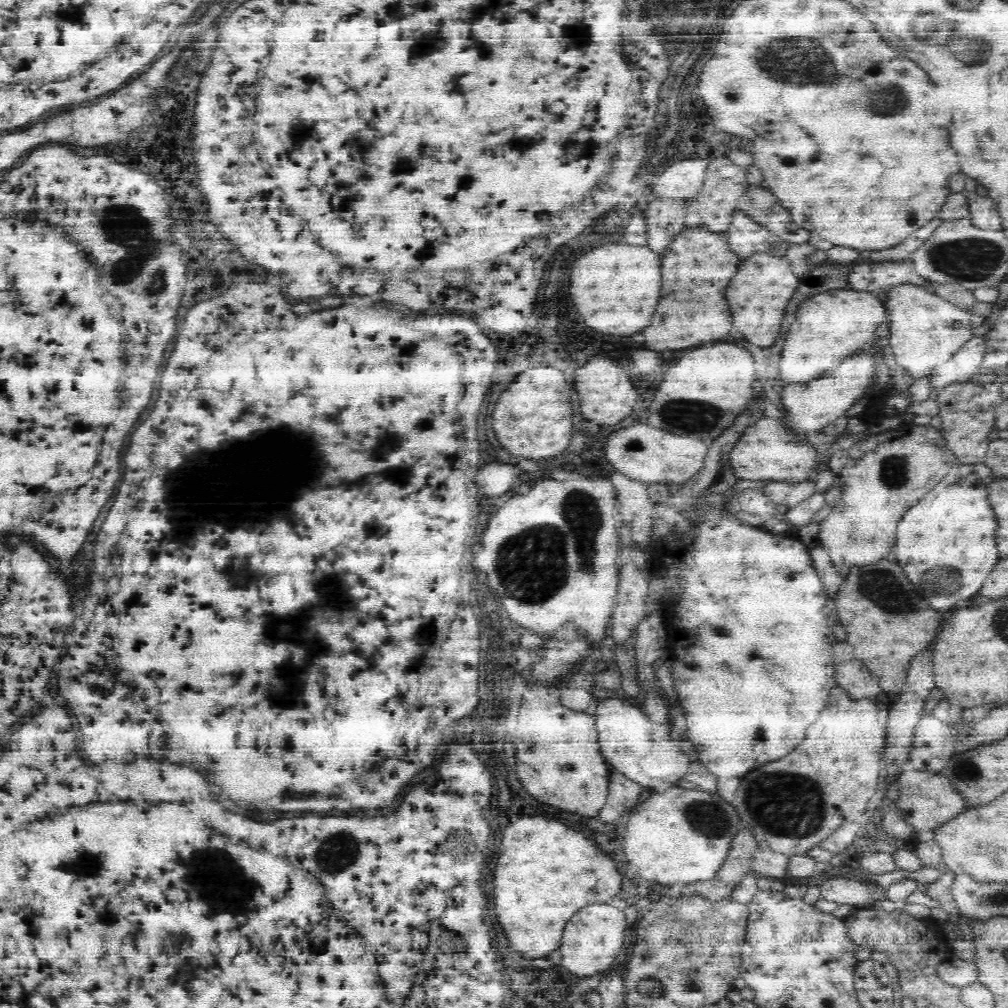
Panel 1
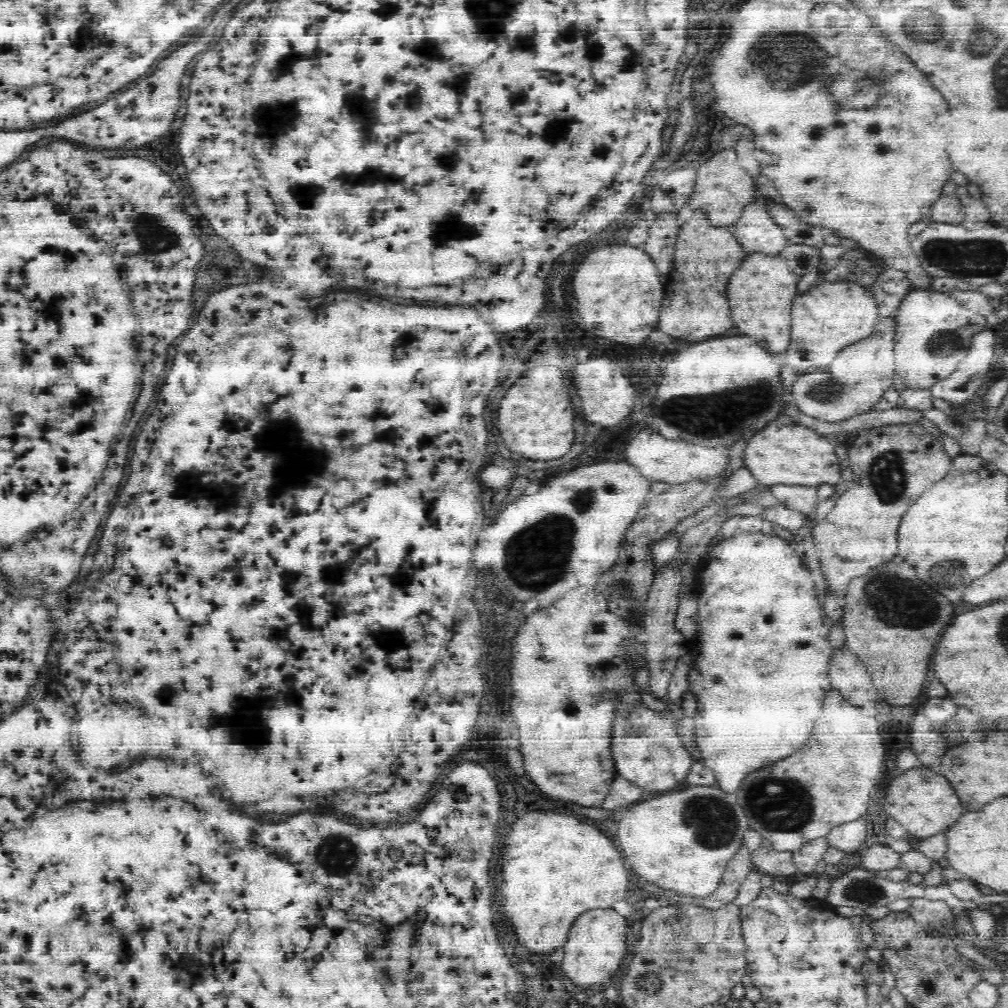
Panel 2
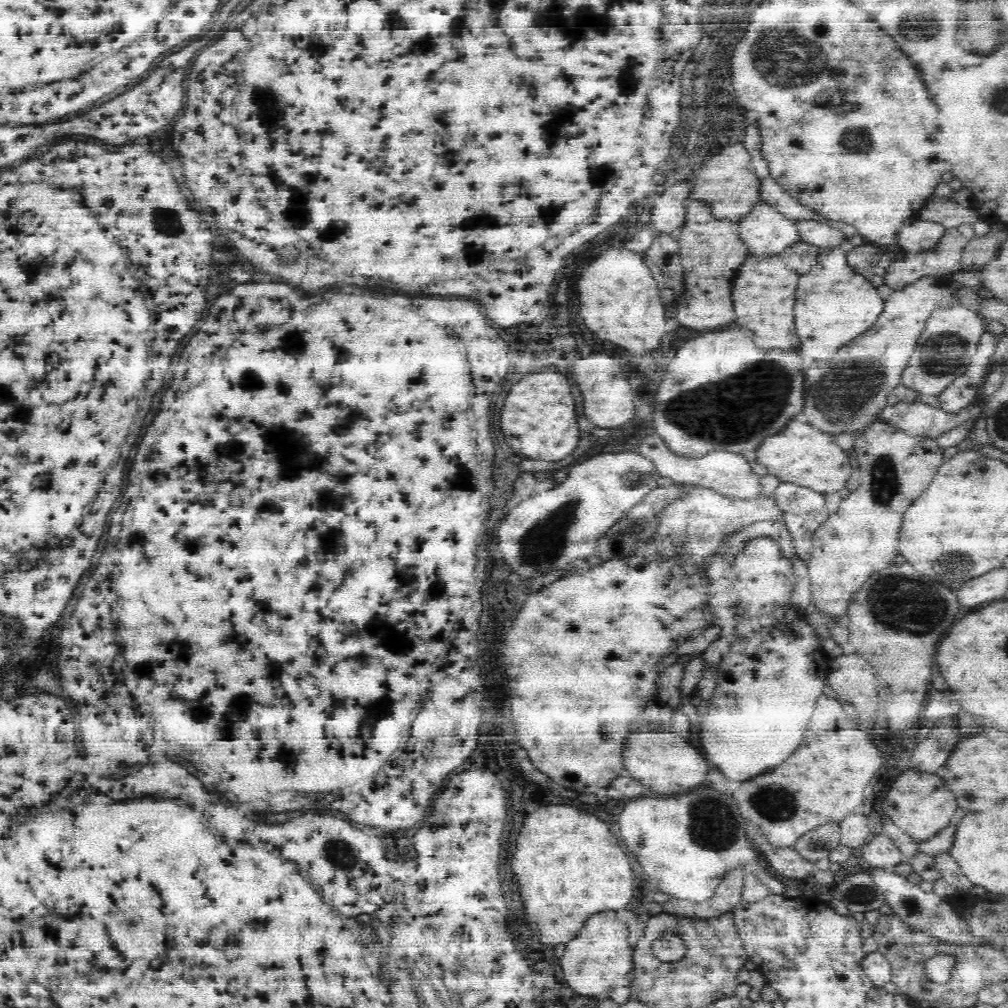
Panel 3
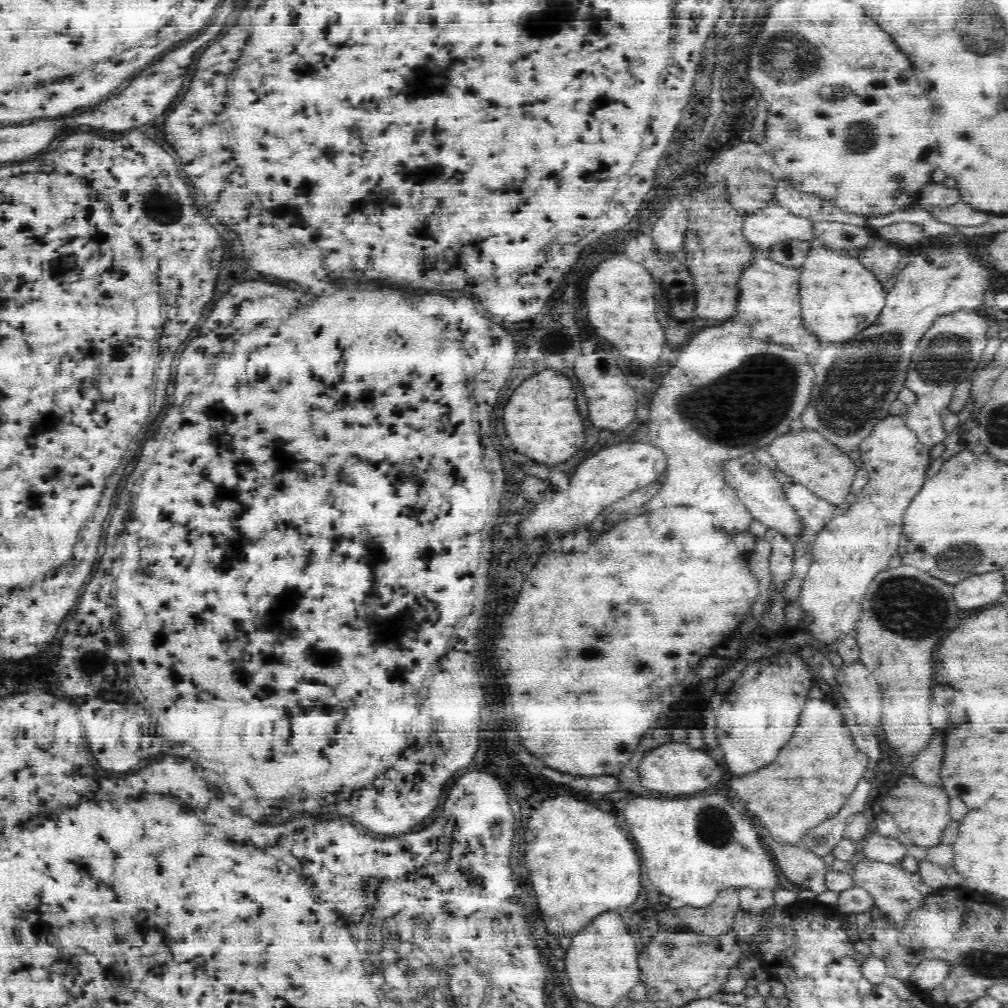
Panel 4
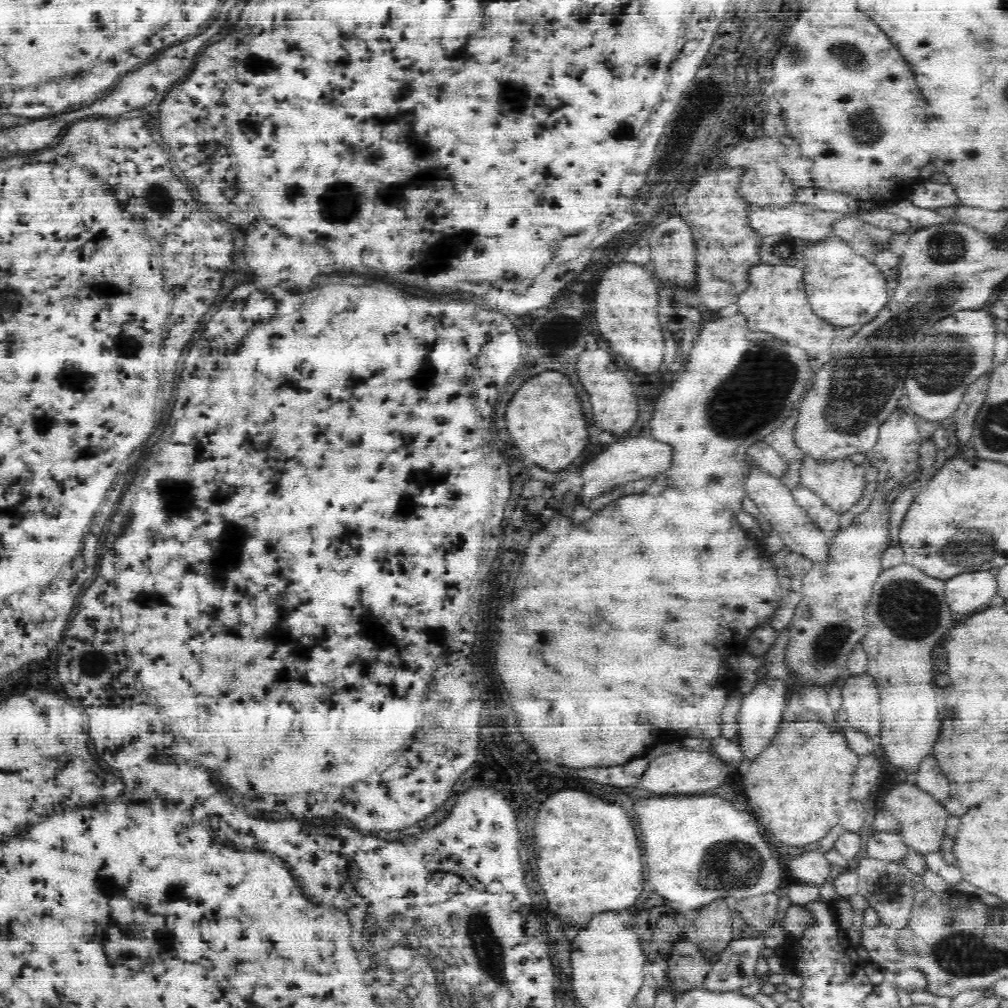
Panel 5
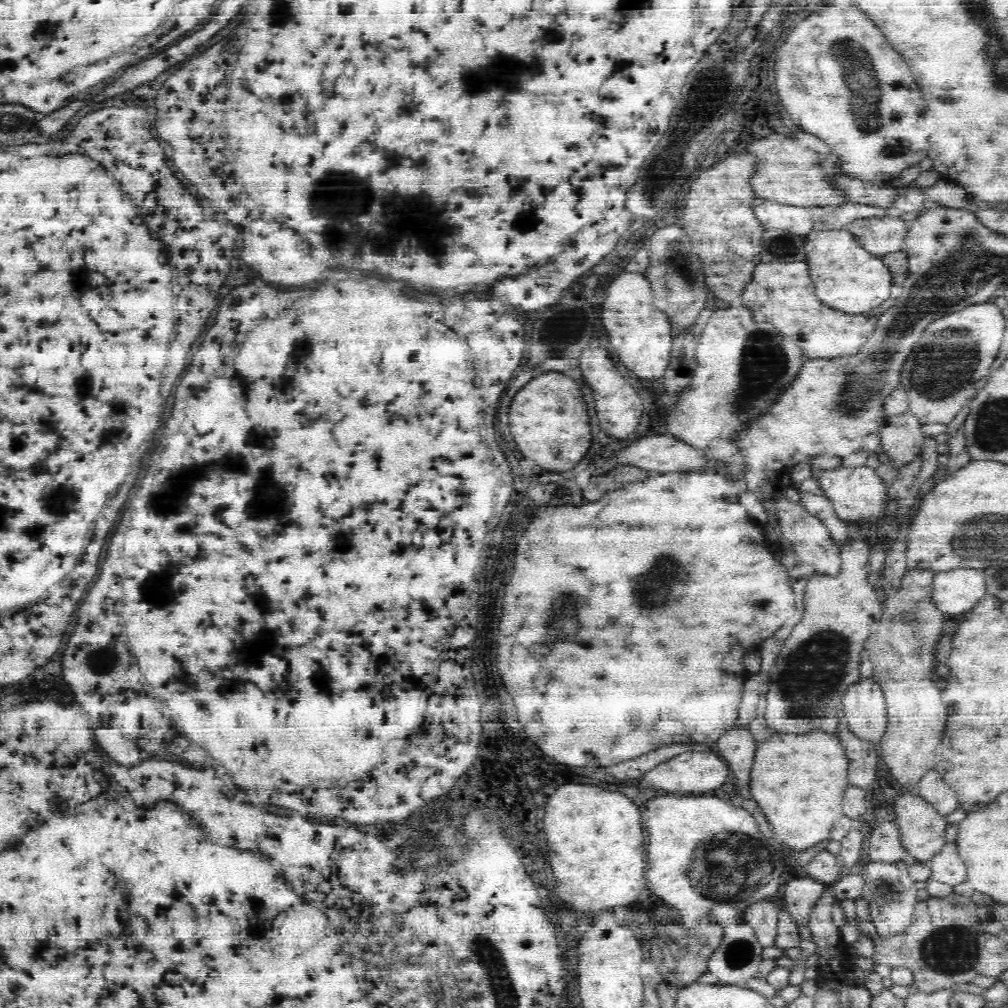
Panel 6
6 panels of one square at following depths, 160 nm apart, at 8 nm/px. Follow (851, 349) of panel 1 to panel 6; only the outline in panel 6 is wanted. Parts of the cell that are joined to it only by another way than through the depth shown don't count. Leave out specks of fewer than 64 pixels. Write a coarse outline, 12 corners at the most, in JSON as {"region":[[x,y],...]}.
{"region":[[845,230],[805,240],[816,299],[844,315],[890,298],[892,275]]}

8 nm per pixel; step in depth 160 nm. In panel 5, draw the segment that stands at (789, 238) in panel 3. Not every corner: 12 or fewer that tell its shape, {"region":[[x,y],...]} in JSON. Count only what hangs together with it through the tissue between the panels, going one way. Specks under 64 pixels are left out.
{"region":[[798,203],[750,208],[760,236],[791,235],[806,243],[831,236],[838,214]]}

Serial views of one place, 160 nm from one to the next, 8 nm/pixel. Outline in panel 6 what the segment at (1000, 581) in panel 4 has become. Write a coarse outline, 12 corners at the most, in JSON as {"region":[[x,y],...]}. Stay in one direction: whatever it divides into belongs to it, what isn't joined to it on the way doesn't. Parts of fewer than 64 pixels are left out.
{"region":[[983,570],[935,574],[934,601],[950,615],[986,596]]}

